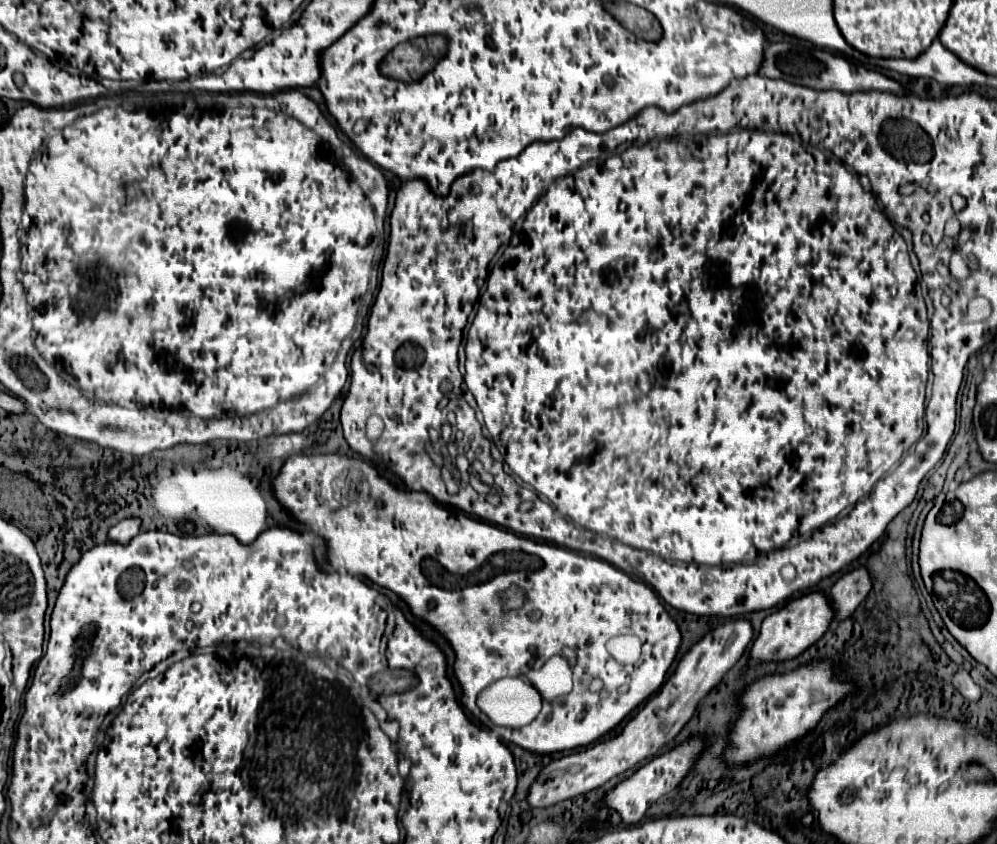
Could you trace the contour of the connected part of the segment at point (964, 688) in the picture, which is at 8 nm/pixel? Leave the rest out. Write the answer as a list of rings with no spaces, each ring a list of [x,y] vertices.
[[[959,669],[953,675],[953,687],[969,701],[979,701],[981,699],[981,689],[973,683],[973,679],[969,677],[969,673],[965,669]]]

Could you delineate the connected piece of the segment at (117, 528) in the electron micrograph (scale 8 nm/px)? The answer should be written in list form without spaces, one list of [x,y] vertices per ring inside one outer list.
[[[129,517],[129,519],[123,519],[117,525],[113,525],[111,531],[109,531],[109,537],[111,537],[111,541],[127,543],[139,531],[141,531],[141,519],[139,517]]]

